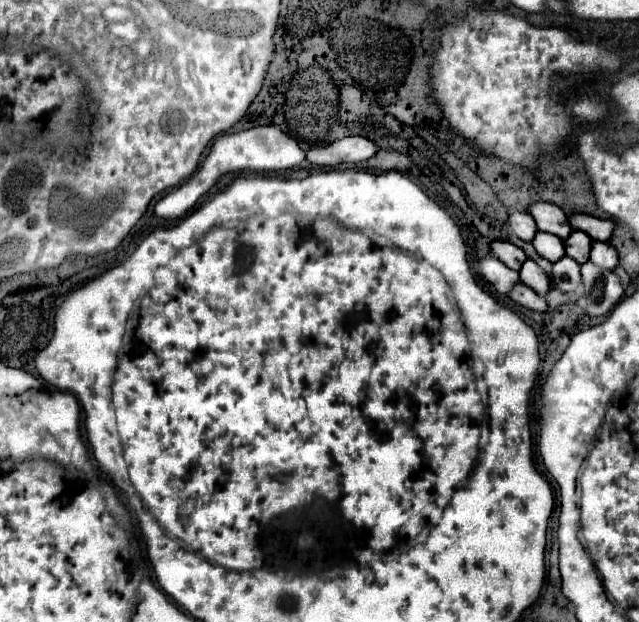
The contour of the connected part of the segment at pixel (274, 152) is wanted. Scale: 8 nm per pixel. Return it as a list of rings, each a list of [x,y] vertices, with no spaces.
[[[256,126],[256,128],[244,130],[244,132],[220,136],[212,144],[210,154],[200,164],[198,172],[188,182],[184,182],[182,186],[178,186],[172,192],[168,192],[162,200],[158,200],[156,206],[154,206],[154,214],[158,218],[168,218],[168,220],[184,216],[188,210],[194,208],[198,198],[202,194],[206,194],[218,182],[218,178],[228,174],[228,172],[242,172],[242,170],[256,170],[256,172],[288,170],[292,166],[298,166],[304,158],[306,158],[306,152],[298,146],[298,142],[292,136],[284,134],[276,126]]]

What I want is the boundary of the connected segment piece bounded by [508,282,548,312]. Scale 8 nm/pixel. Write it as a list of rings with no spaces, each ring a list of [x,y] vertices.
[[[516,282],[508,296],[510,296],[514,302],[518,302],[518,304],[530,308],[530,310],[536,310],[536,312],[548,310],[548,304],[546,304],[544,296],[540,296],[538,292],[534,292],[532,288],[528,288],[528,286],[522,284],[522,282]]]

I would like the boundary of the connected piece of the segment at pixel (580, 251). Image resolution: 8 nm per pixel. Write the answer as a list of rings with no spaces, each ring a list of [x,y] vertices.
[[[574,230],[566,240],[564,240],[564,248],[566,248],[566,256],[570,256],[572,260],[576,260],[578,264],[584,264],[590,258],[590,236],[586,236],[586,232],[582,230]]]

